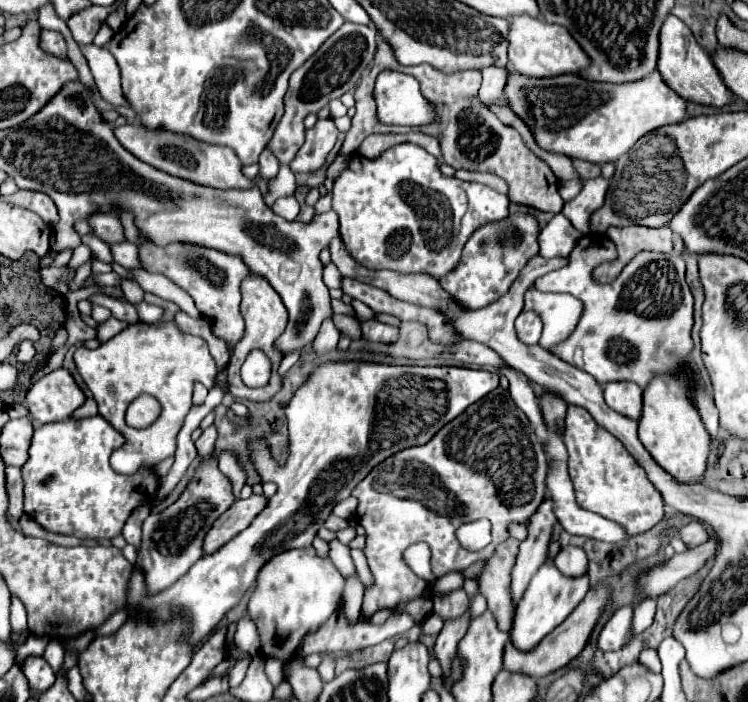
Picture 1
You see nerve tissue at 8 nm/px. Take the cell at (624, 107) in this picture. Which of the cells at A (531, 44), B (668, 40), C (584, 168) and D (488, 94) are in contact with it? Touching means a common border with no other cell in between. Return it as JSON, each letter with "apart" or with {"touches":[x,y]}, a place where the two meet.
{"A":{"touches":[540,77]},"B":{"touches":[670,86]},"C":{"touches":[587,160]},"D":{"touches":[505,83]}}

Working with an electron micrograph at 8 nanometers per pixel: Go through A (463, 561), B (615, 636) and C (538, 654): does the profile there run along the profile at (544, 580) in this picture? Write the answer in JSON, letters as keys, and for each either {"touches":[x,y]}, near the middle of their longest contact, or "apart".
{"A":"apart","B":"apart","C":{"touches":[552,630]}}

